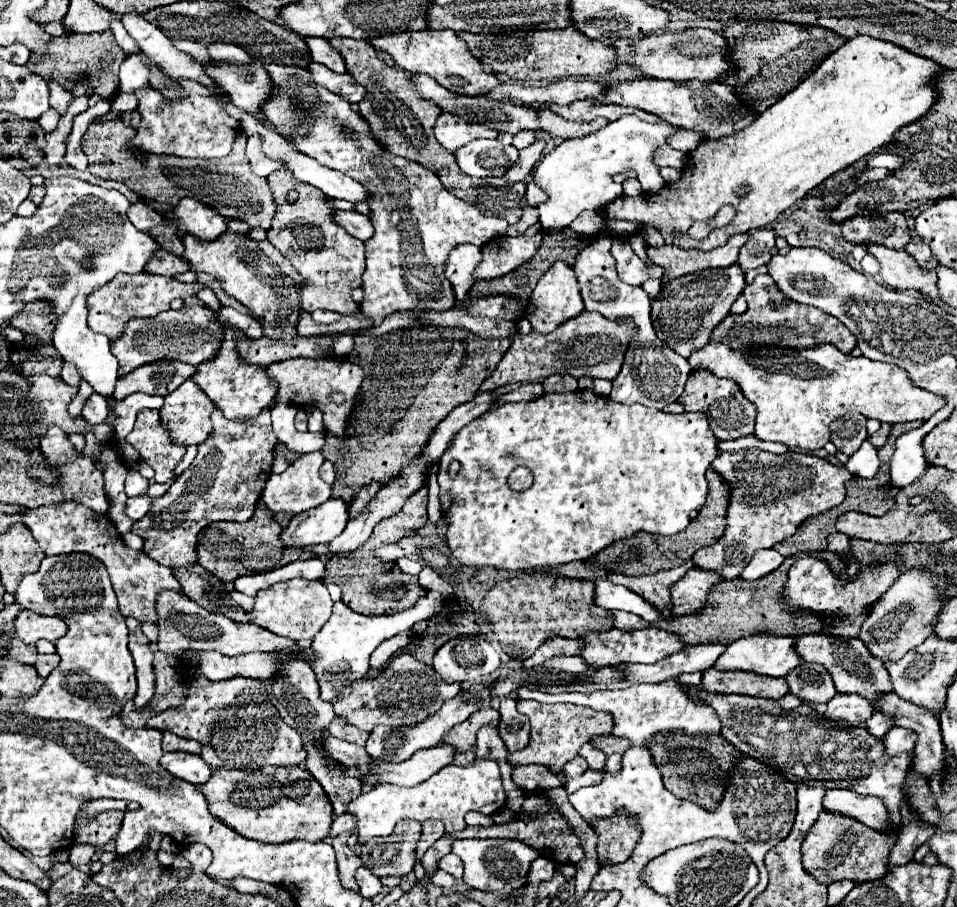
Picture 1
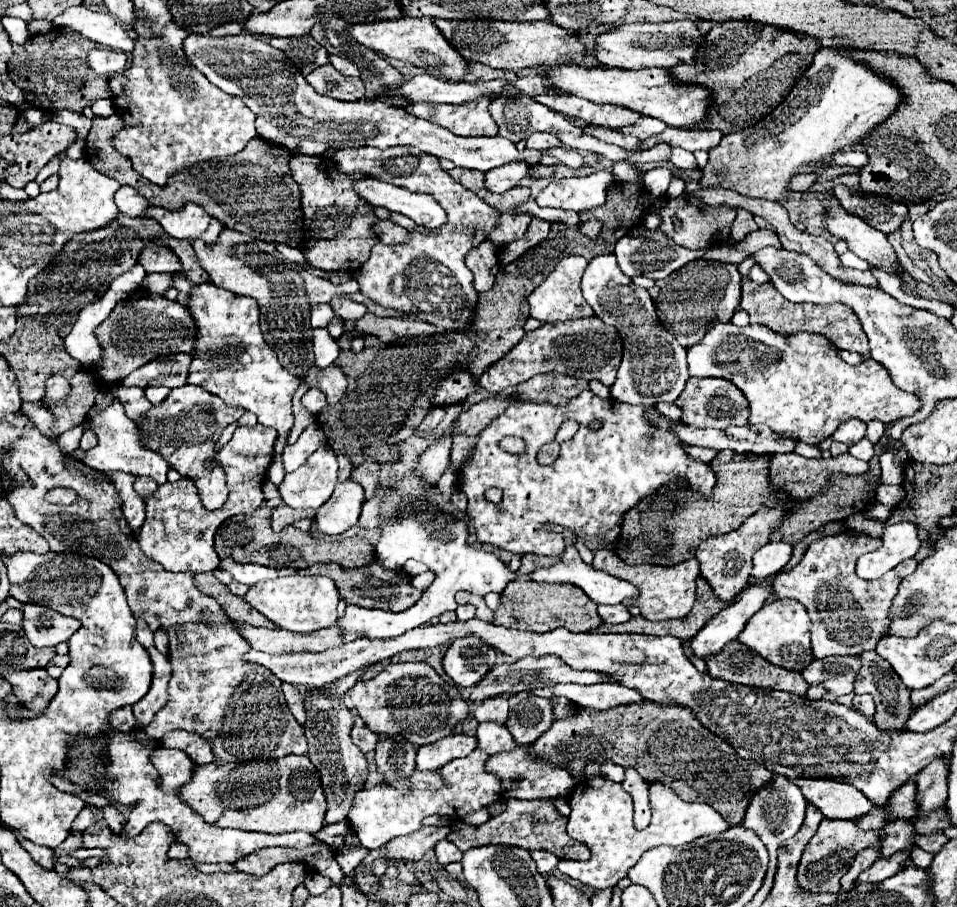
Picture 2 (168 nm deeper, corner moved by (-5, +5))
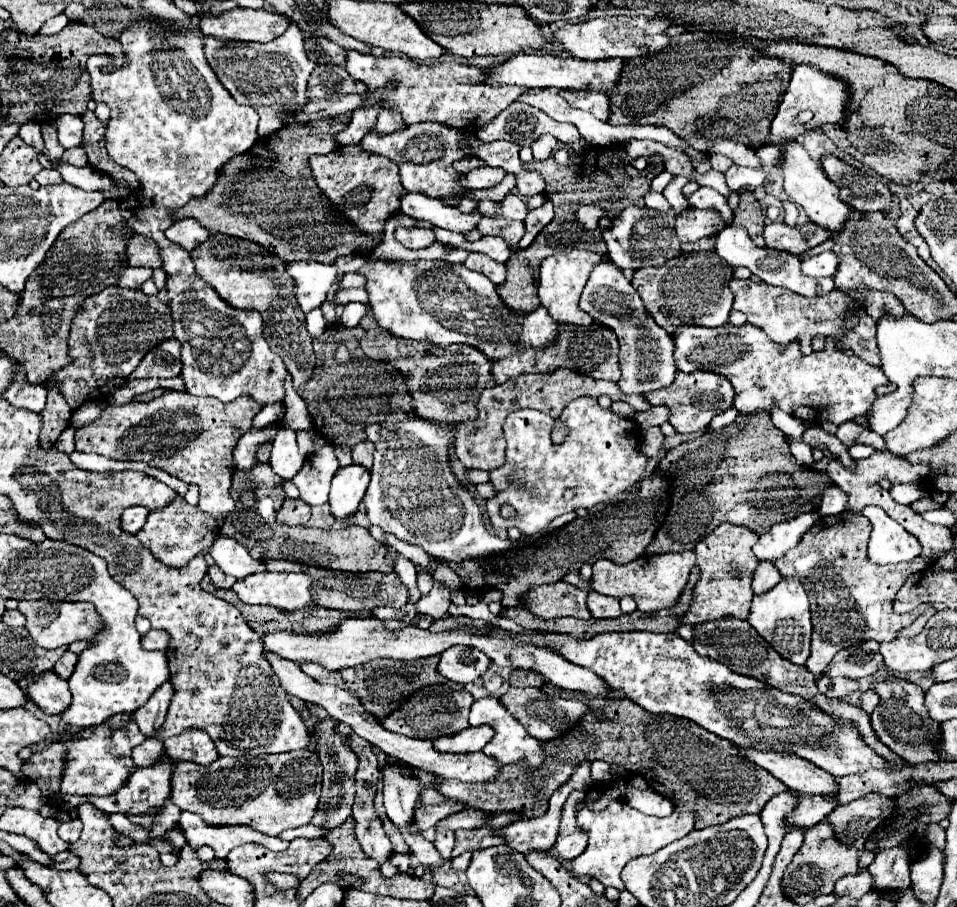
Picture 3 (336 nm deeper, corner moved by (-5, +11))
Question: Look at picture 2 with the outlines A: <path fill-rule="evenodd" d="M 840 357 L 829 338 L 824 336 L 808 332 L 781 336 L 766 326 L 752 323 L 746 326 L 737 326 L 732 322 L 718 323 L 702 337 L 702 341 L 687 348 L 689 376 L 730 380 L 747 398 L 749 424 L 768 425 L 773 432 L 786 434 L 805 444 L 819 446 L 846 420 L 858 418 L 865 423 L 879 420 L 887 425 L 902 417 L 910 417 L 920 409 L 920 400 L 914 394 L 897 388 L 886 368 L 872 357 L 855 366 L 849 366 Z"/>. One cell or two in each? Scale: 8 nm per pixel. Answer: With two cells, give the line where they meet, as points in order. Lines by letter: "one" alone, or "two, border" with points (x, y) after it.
A: one

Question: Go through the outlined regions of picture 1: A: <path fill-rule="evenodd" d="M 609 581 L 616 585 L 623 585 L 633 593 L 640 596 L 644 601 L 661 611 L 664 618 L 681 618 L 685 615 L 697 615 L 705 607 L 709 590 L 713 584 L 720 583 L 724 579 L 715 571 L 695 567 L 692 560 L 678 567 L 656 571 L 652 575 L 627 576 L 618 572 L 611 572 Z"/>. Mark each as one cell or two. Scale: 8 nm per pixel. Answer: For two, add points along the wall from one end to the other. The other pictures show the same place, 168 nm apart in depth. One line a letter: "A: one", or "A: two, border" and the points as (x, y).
A: two, border (693, 565), (669, 589), (671, 616)

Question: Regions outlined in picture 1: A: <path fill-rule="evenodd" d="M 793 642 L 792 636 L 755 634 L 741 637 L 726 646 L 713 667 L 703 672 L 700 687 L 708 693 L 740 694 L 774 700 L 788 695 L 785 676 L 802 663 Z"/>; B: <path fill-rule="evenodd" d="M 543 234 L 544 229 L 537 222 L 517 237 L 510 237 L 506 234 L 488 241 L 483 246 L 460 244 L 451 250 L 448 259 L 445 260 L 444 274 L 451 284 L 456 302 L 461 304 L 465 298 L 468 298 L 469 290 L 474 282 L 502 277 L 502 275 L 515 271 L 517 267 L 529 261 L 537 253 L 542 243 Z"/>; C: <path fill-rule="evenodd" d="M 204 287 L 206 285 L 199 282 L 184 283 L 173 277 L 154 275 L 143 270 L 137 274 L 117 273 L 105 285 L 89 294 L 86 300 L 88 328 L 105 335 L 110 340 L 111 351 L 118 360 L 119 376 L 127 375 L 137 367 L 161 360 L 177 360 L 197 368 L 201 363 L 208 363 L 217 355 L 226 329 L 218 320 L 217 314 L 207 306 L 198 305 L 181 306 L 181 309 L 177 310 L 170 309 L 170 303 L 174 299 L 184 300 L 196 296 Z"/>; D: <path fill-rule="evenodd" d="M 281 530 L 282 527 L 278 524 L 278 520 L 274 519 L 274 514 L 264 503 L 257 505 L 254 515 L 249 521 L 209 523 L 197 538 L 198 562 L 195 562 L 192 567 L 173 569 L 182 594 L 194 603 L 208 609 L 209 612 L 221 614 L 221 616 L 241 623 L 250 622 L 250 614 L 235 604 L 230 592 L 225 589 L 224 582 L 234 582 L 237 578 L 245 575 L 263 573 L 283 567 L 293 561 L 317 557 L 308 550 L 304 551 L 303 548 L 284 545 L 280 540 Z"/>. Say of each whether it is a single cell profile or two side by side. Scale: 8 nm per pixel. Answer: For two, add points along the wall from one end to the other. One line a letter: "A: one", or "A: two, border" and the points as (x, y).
A: two, border (713, 667), (717, 670), (743, 670), (784, 678)
B: two, border (481, 246), (480, 261), (472, 271), (472, 279), (474, 281)
C: two, border (169, 308), (149, 317), (134, 316), (125, 325), (122, 334), (110, 342)
D: two, border (198, 561), (210, 572), (223, 582)

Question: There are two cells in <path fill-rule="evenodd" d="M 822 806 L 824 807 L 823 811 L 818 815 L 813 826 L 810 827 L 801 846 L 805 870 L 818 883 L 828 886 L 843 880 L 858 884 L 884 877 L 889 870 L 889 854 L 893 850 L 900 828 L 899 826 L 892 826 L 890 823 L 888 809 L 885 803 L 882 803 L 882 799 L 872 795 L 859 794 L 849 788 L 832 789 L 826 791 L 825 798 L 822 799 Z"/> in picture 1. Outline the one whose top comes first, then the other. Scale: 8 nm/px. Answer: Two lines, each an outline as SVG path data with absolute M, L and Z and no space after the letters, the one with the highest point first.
M849 788L832 789L826 791L822 806L832 814L857 819L866 827L882 831L891 837L899 835L899 826L892 826L885 803L876 796L859 794Z
M823 808L801 846L803 867L818 883L828 886L843 880L856 884L874 881L884 877L889 870L889 854L895 842L896 838L887 833Z

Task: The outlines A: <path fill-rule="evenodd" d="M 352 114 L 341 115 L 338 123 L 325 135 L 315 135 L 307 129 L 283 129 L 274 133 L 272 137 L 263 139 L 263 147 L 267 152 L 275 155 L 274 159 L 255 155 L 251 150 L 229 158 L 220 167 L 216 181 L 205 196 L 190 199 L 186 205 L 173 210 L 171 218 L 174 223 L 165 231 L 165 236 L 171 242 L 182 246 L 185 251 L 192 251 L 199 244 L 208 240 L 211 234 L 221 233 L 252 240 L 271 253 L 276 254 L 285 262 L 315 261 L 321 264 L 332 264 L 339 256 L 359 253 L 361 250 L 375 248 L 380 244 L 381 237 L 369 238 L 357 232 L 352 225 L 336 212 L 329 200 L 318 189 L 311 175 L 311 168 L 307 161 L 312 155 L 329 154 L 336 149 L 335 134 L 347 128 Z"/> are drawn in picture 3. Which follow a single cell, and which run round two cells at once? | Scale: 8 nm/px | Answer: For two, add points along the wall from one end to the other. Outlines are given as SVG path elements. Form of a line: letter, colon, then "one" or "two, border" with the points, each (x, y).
A: two, border (175, 220), (192, 216), (211, 233)

